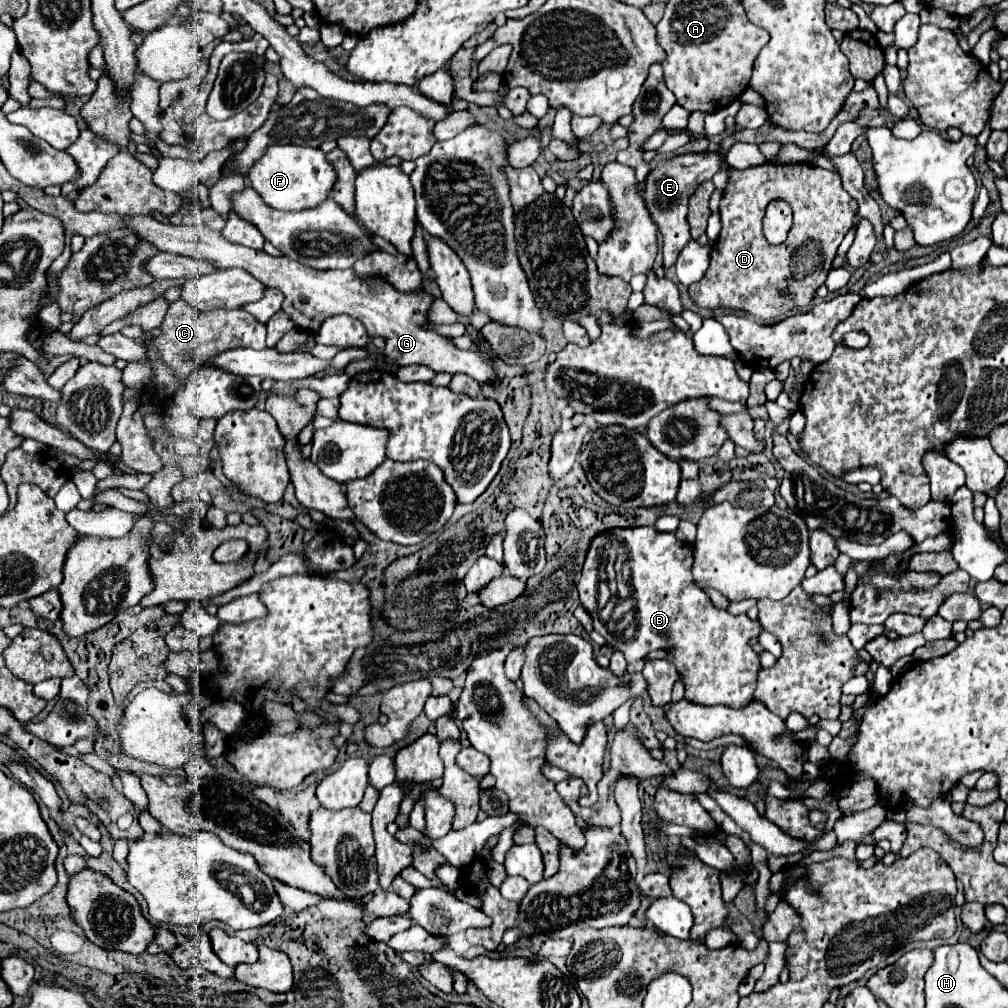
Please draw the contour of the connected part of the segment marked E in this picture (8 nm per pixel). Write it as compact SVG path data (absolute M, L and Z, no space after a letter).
M684 154L672 160L662 160L656 164L652 174L646 180L646 188L642 190L642 196L646 200L646 206L658 224L662 236L664 236L664 268L670 268L676 264L676 258L680 250L690 242L690 226L686 220L688 214L688 200L692 192L706 180L710 180L720 168L720 154Z

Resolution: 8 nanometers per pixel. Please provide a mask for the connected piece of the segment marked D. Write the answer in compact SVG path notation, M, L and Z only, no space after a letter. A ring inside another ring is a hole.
M804 162L796 164L762 164L746 170L730 170L730 182L724 190L720 202L720 218L722 230L718 240L712 244L710 268L704 278L696 284L690 284L690 296L700 308L724 308L724 310L744 310L758 318L774 318L790 310L798 310L810 304L814 292L824 284L828 272L832 270L832 260L836 258L836 250L846 236L846 232L854 226L854 218L858 212L856 200L844 192L840 176L832 170L822 170L816 166L808 166ZM772 200L786 200L794 212L794 224L788 232L788 238L780 246L772 246L766 242L762 234L762 218L766 206Z

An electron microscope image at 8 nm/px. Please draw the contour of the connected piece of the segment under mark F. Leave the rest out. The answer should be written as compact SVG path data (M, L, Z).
M274 144L252 166L248 178L252 188L260 194L264 204L268 204L270 208L304 210L304 208L316 208L324 200L328 200L328 194L336 182L336 172L326 162L326 154L318 148L296 146L296 144L288 144L288 146Z

